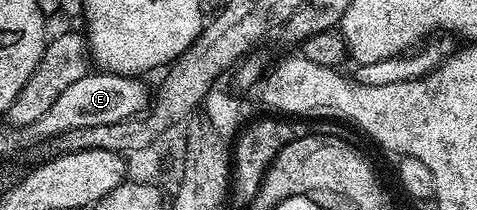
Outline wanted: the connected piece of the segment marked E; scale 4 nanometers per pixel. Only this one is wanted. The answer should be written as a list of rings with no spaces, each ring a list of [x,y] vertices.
[[[90,72],[73,85],[65,89],[46,112],[48,120],[76,120],[68,124],[70,129],[81,129],[85,126],[114,125],[141,115],[149,107],[150,96],[144,89],[143,79],[135,76],[115,76],[112,73]]]

